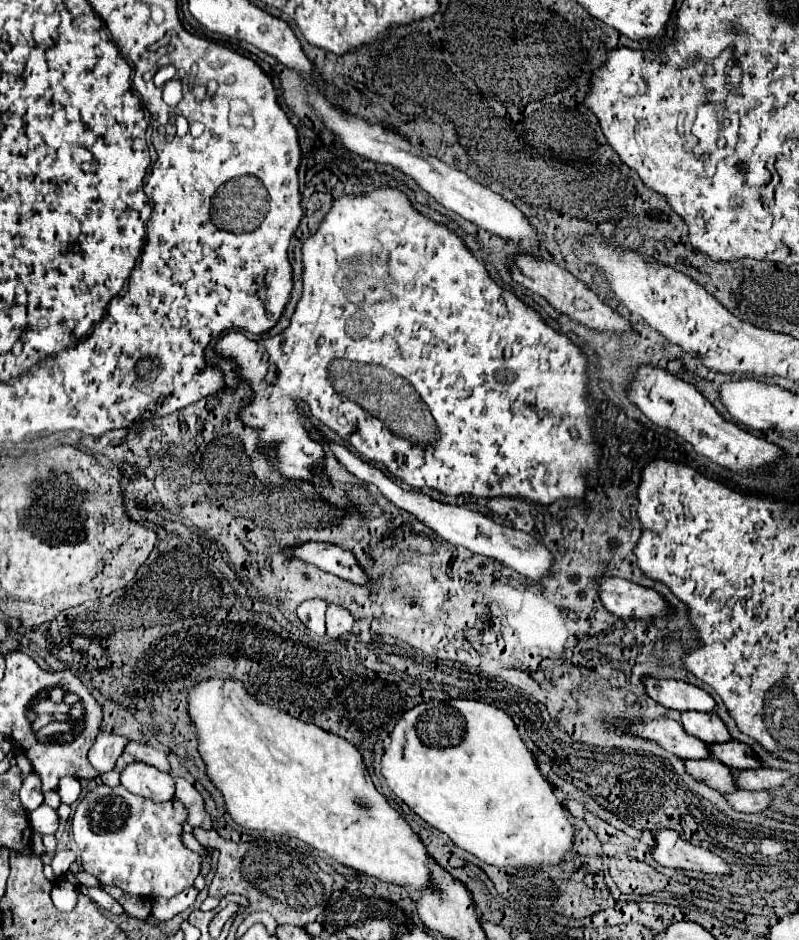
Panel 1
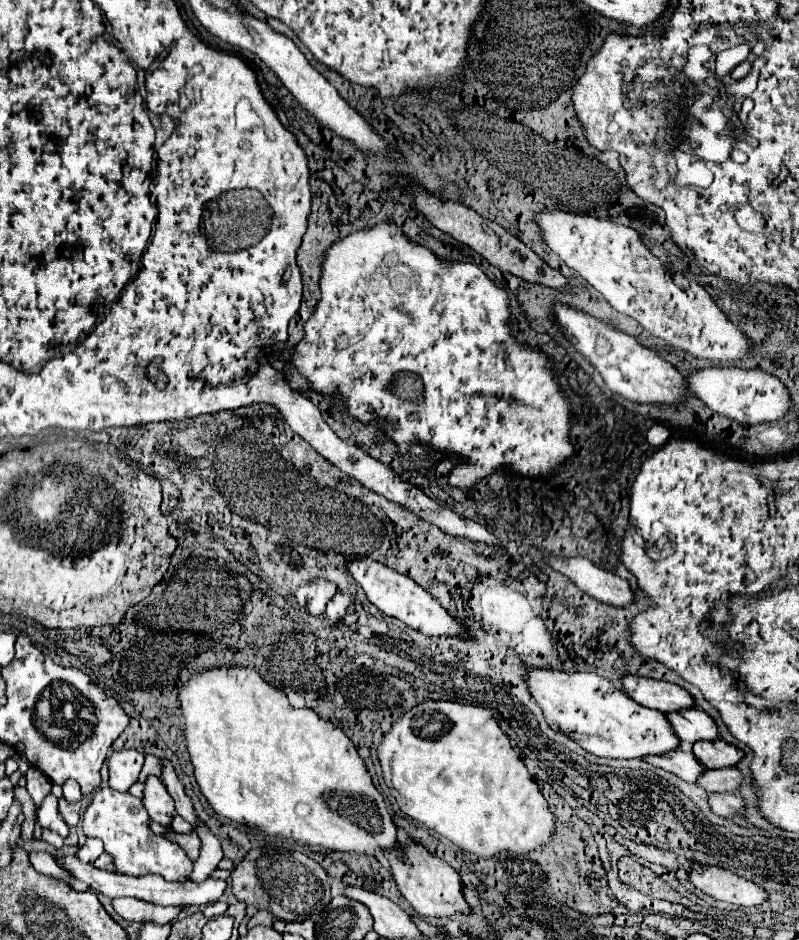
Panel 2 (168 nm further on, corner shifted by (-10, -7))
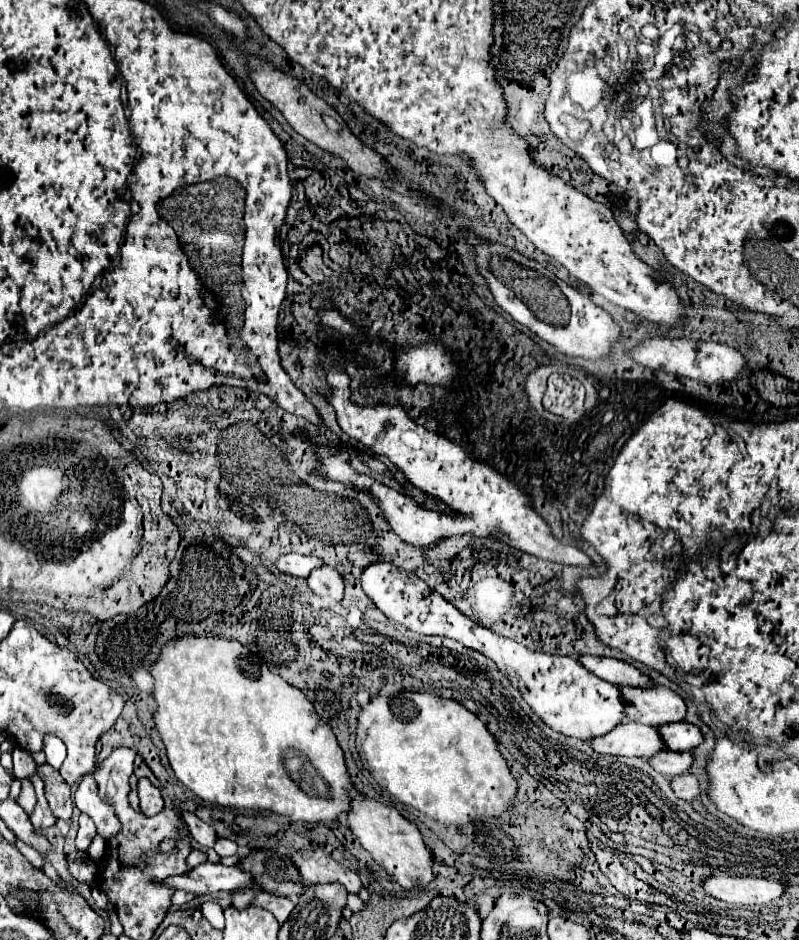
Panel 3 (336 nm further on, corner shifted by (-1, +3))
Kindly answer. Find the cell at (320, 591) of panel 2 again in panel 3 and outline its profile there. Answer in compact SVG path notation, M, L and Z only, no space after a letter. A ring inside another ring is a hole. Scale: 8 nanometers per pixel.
M284 554L276 560L276 568L284 574L292 574L296 578L306 578L312 568L322 566L324 562L318 556L302 556L302 554Z

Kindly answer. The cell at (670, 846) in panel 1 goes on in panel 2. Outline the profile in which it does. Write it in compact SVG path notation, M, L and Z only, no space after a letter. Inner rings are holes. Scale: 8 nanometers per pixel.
M693 862L687 876L689 882L701 892L737 906L755 906L767 898L767 892L761 886L735 874L729 868Z

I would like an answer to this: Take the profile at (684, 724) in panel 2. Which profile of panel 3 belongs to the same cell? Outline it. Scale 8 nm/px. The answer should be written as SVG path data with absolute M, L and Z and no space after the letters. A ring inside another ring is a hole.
M618 686L622 700L626 702L626 718L646 726L664 726L670 722L682 722L686 714L684 700L664 686Z

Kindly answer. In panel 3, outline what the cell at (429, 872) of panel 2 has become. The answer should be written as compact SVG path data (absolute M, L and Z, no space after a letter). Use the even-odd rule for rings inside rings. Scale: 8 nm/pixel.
M352 796L350 810L348 810L348 828L358 838L358 842L372 854L372 858L396 880L402 888L416 888L426 886L434 878L432 870L432 854L424 846L422 834L418 832L416 824L408 822L394 806L366 798L366 796Z

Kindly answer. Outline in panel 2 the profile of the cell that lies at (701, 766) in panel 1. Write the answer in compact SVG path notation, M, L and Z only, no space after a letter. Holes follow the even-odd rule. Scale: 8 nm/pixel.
M675 750L675 752L663 754L663 756L649 756L645 760L667 772L673 772L675 776L679 776L691 784L695 784L695 780L699 780L699 776L705 772L703 764L699 764L699 760L695 760L695 754L687 752L687 750Z

